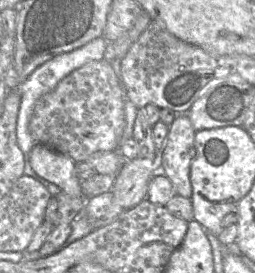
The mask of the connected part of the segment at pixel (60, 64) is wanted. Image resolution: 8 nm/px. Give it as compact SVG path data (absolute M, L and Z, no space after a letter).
M95 38L84 46L77 48L73 51L66 52L53 57L42 65L38 66L24 81L22 81L19 88L17 88L20 95L20 105L16 122L16 137L17 143L24 155L24 175L39 181L49 191L51 196L59 194L62 190L55 184L45 180L38 176L31 167L30 164L30 152L37 141L32 137L29 131L29 122L32 116L32 112L37 101L46 93L52 91L57 84L72 71L90 63L104 59L108 41L103 38Z

